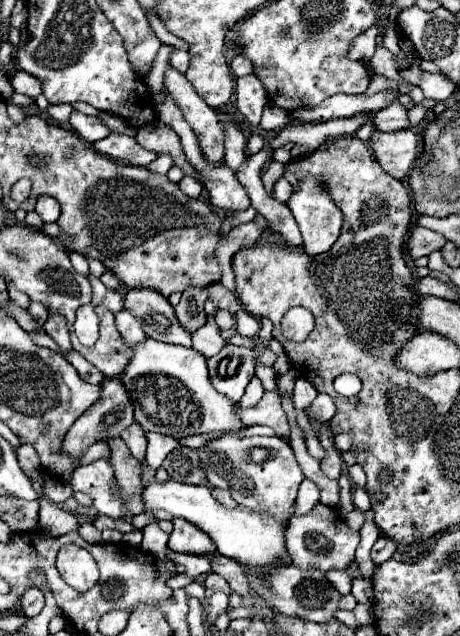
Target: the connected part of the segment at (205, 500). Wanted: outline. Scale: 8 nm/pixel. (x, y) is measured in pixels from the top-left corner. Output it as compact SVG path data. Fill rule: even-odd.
M150 482L142 488L142 502L146 510L166 510L172 516L184 518L198 526L202 532L210 536L216 544L216 552L240 562L248 572L270 572L274 568L282 568L290 564L290 554L284 542L284 526L266 512L254 512L246 508L224 508L218 500L212 498L208 486L192 486L182 482Z

